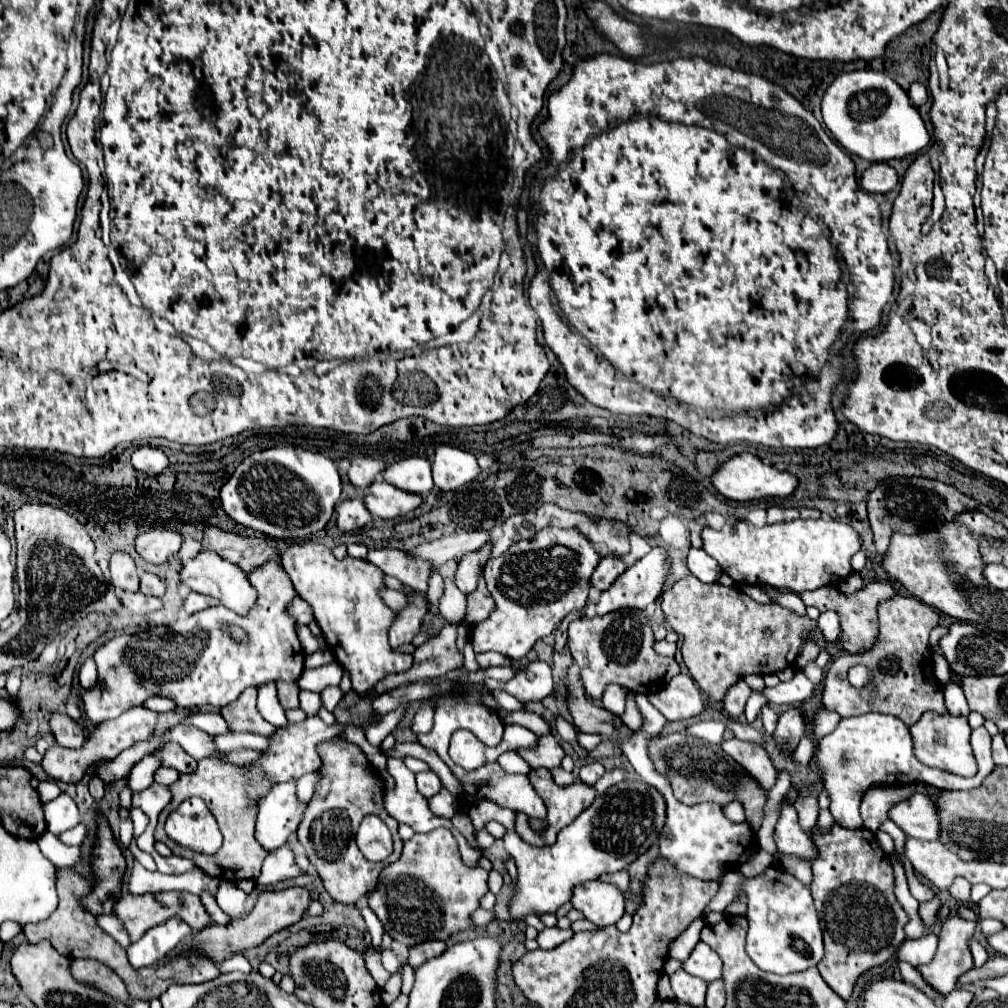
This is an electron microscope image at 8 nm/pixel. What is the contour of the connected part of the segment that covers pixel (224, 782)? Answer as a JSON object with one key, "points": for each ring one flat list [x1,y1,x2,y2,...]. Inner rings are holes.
{"points":[[201,759,199,767,197,767,197,773,181,775,179,781,173,783,171,793,173,793,173,799,163,809,163,813,159,817,159,825,155,829,155,839,157,841,163,841,167,847,171,847,171,851,175,855,189,857,199,869,203,869,211,877,217,875,217,877,221,877,225,881,239,881,239,879,255,879,259,875,263,857,267,853,257,845,257,841,253,837,253,817,257,813,247,813,245,815,247,797,245,797,245,789,241,789,241,777,237,777,237,767,227,767,227,765,221,765,221,763,213,761,213,759],[187,797,201,797,205,801,205,805,209,807,211,815,217,819,217,823,221,827,223,845,221,845,221,849,215,855,199,855,197,851,185,849,181,845,177,845,173,839,169,839,165,829,163,829,163,823,165,823,167,815,173,809,177,809,181,805,181,801,185,801]]}

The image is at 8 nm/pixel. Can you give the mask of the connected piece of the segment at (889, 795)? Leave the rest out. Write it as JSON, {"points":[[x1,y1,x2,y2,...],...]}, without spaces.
{"points":[[873,785,865,791,863,803,861,803,861,817,863,817,863,827,877,833,881,823,889,819,889,809,905,799,909,799,915,793,927,793,931,797,941,795,943,791,933,787,933,785,901,785,901,787,891,787,891,785]]}

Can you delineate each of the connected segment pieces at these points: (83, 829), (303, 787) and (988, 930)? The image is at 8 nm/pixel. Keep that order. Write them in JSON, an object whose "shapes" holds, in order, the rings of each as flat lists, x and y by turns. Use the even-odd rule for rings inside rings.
{"shapes":[[[79,823,75,829,61,833,59,839,61,839,63,843,67,843,67,845,83,845,83,841,85,841,87,835,89,835,89,827,83,825,83,823]],[[315,771,315,773,309,773,309,775,305,775,305,777,301,777,299,781,297,781,297,793,301,793,301,803,305,801,309,801,311,799,311,795,313,795,313,787,317,785,317,781,319,781,319,771]],[[987,918,983,920,985,921,980,921,980,926,981,932,986,938,990,937,992,934,997,933,1004,928,1004,925,1001,922,991,921,995,919]]]}

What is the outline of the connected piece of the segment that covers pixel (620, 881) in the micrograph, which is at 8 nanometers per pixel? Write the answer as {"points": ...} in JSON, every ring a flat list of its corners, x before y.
{"points":[[623,869,623,871,617,871,617,873,607,873,607,875,599,877,599,879,617,885,621,891,627,891,627,889,629,889,629,873,627,873,625,869]]}

